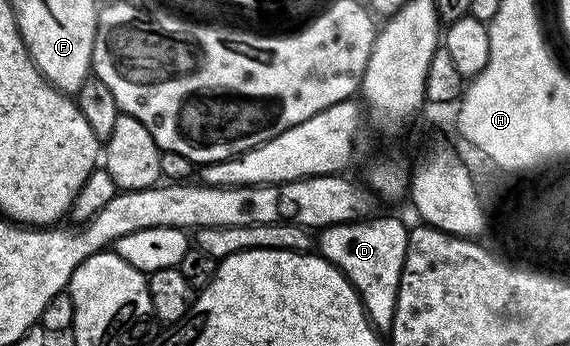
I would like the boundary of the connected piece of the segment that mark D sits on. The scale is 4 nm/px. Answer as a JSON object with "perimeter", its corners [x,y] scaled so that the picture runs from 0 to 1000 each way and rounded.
{"perimeter":[[[667,624],[565,659],[553,705],[561,737],[605,789],[607,803],[618,815],[619,835],[632,850],[633,876],[639,879],[640,899],[647,905],[656,939],[674,954],[689,934],[689,890],[696,879],[704,786],[711,775],[719,662],[711,659],[709,642],[696,624]]]}

